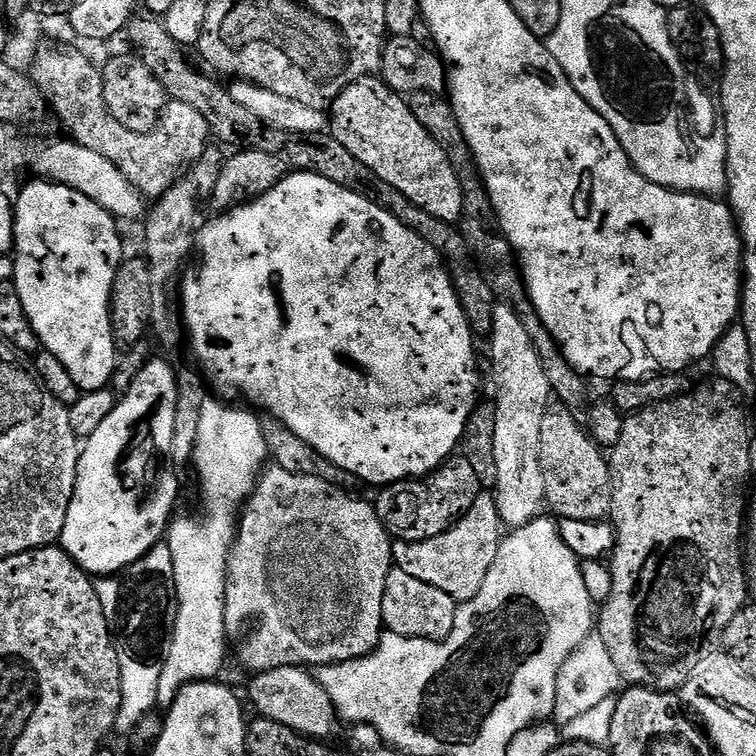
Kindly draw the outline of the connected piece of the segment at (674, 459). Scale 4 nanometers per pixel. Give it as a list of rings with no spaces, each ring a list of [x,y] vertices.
[[[711,378],[705,384],[693,387],[672,400],[652,404],[641,412],[624,416],[622,438],[610,450],[607,457],[610,478],[612,479],[612,510],[610,523],[616,530],[616,544],[612,548],[610,567],[614,586],[610,598],[598,612],[598,635],[610,650],[610,659],[618,666],[618,674],[625,685],[637,688],[652,688],[656,692],[671,692],[683,689],[684,681],[702,662],[721,647],[726,626],[730,618],[738,614],[749,603],[748,577],[746,575],[746,556],[742,551],[742,537],[746,532],[744,507],[748,504],[748,479],[752,476],[752,428],[748,425],[748,408],[744,405],[745,393],[737,390],[730,382]]]

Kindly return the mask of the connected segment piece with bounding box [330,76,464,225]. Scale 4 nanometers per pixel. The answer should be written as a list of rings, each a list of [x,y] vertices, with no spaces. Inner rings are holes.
[[[364,76],[346,86],[342,94],[338,94],[330,109],[330,135],[338,138],[338,142],[342,142],[342,146],[346,146],[346,150],[350,150],[350,154],[354,154],[358,162],[370,166],[370,170],[374,170],[374,174],[378,174],[382,182],[390,182],[394,190],[402,190],[402,194],[406,194],[406,198],[410,198],[414,206],[426,210],[426,214],[434,214],[434,218],[442,222],[459,225],[464,191],[458,182],[458,174],[454,174],[454,166],[450,166],[450,158],[446,158],[442,146],[438,146],[438,142],[430,138],[426,126],[422,126],[418,123],[418,118],[414,118],[407,99],[388,87],[383,79]]]

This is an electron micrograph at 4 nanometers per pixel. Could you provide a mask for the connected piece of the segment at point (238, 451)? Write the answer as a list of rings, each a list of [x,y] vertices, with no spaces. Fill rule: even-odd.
[[[220,398],[205,400],[202,406],[202,419],[198,421],[198,442],[192,455],[192,464],[194,469],[196,468],[197,478],[200,479],[200,500],[204,503],[204,513],[200,517],[177,515],[169,523],[166,533],[170,558],[174,558],[176,621],[166,654],[166,662],[162,666],[162,675],[158,678],[156,703],[164,710],[172,707],[178,694],[186,685],[199,680],[216,680],[219,672],[224,668],[224,655],[228,652],[227,642],[229,643],[226,639],[228,627],[224,621],[228,551],[232,549],[232,543],[236,540],[238,513],[252,497],[256,481],[260,479],[270,460],[266,438],[262,438],[261,417],[247,407],[231,408],[228,404],[231,403]]]

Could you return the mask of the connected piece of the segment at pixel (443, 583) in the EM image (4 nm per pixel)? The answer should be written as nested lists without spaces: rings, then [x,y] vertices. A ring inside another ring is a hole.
[[[484,490],[478,498],[474,498],[474,506],[452,527],[447,528],[442,534],[425,540],[398,540],[392,542],[392,563],[397,568],[406,570],[413,578],[419,578],[422,582],[450,594],[458,602],[472,600],[478,590],[482,590],[482,582],[486,582],[486,574],[490,574],[490,566],[494,566],[494,558],[498,558],[498,546],[502,539],[502,525],[495,495],[491,491]]]

